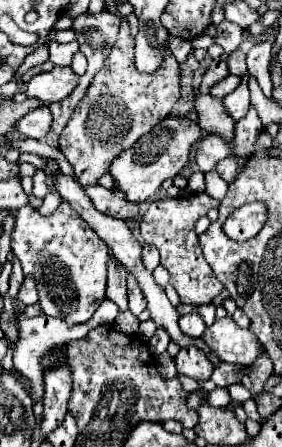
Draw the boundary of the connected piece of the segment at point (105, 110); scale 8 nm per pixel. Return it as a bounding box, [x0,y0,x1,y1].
[59,20,179,186]

